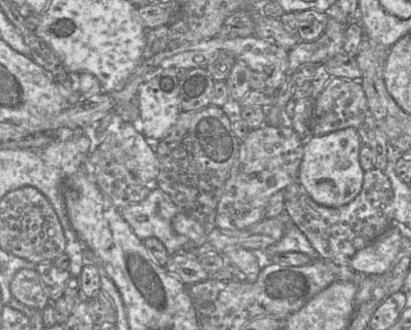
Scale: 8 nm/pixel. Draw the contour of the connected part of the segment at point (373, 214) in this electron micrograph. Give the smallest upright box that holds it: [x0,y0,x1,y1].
[284,169,394,265]

